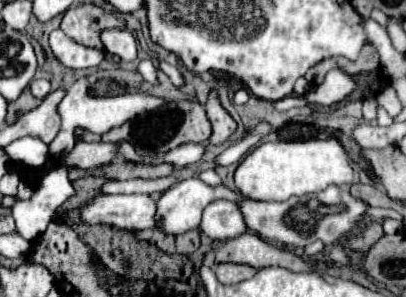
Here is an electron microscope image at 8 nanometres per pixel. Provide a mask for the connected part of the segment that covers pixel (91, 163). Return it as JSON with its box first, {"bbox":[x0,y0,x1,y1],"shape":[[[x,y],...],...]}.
{"bbox":[63,143,115,169],"shape":[[[77,143],[73,151],[63,159],[65,167],[81,167],[81,169],[95,169],[113,161],[115,157],[115,143]]]}

